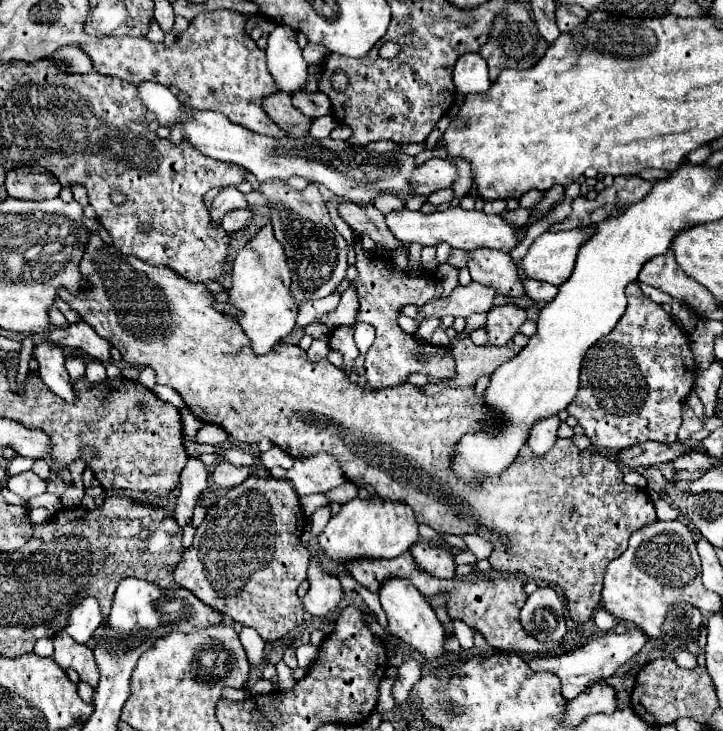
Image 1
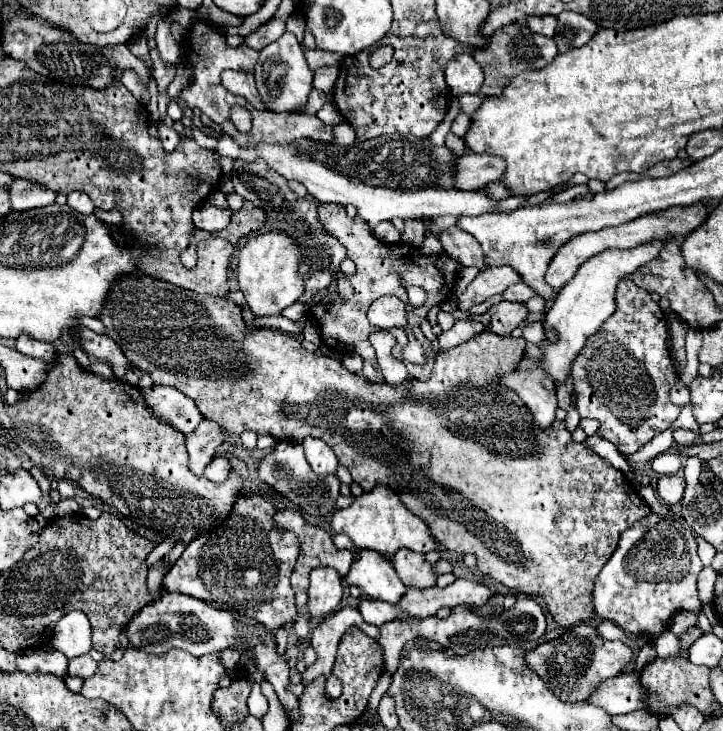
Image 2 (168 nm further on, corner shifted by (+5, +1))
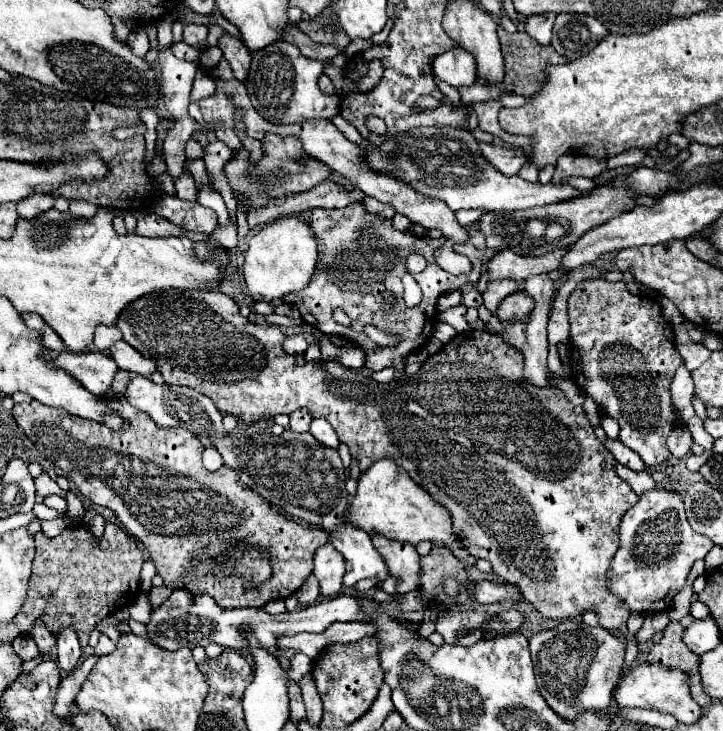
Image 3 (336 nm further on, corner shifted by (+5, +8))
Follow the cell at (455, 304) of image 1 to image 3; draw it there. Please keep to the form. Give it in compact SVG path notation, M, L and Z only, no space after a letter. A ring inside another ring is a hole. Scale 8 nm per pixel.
M569 247L555 249L543 257L523 257L509 249L503 249L489 261L487 273L489 273L489 279L523 281L531 275L541 275L541 273L559 269L559 263L567 251L569 251Z

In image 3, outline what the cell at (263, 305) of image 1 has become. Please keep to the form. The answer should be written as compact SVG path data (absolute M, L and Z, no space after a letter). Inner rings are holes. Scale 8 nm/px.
M297 215L281 217L263 227L251 237L245 253L243 277L254 302L281 299L291 291L299 291L309 285L317 265L317 239L309 223Z

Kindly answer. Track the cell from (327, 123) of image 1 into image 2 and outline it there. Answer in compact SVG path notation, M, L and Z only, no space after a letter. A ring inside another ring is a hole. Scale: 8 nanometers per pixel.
M325 102L325 106L317 112L317 118L319 120L323 120L327 126L335 126L335 124L339 124L339 122L343 122L341 120L341 116L339 116L339 112L335 110L335 106L333 106L333 102Z

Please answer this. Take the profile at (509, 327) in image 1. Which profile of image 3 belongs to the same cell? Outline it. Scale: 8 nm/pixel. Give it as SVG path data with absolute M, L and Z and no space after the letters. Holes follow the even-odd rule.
M521 291L505 297L501 307L497 309L497 315L503 321L521 321L533 311L533 307L535 307L535 301L531 299L531 295Z

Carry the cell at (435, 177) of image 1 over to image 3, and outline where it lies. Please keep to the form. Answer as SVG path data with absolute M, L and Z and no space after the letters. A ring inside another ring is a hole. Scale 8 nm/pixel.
M479 143L479 147L483 157L489 163L493 163L503 175L517 175L527 159L527 153L523 149L511 149L503 145L491 145L491 143Z

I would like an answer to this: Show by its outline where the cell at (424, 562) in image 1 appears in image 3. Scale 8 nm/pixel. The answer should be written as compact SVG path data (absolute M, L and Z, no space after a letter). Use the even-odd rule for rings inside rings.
M371 535L373 547L379 551L389 569L389 579L381 583L381 589L395 593L409 593L419 587L419 555L413 545L397 543L383 535Z

